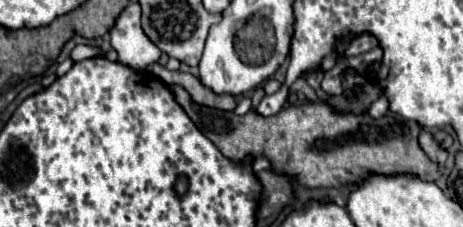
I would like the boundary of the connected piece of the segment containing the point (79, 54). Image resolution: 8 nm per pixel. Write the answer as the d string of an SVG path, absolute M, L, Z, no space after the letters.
M77 45L77 47L71 51L71 59L73 59L75 63L79 63L79 61L83 61L83 59L97 57L97 55L101 55L101 53L103 53L103 49L101 49L101 47L91 47L91 45Z

